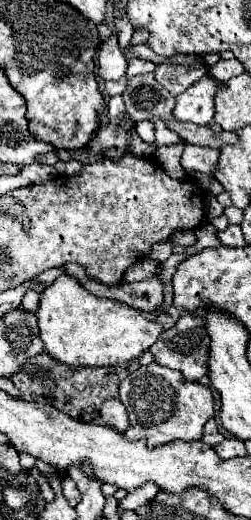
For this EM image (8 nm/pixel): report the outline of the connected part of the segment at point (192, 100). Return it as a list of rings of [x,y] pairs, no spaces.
[[[203,76],[195,84],[191,84],[181,96],[175,98],[173,118],[181,122],[195,122],[203,126],[211,126],[215,133],[223,129],[213,122],[213,96],[219,84],[211,76]]]

